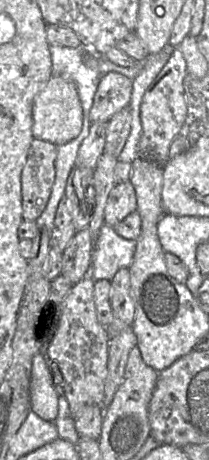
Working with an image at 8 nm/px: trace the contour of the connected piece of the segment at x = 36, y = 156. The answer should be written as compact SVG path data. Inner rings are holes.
M32 141L21 173L23 220L36 222L45 210L56 174L56 145Z

